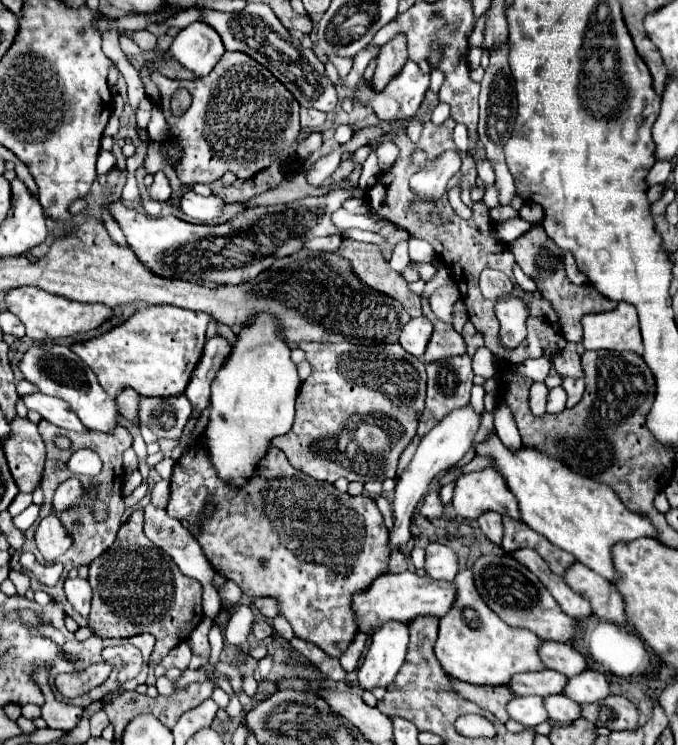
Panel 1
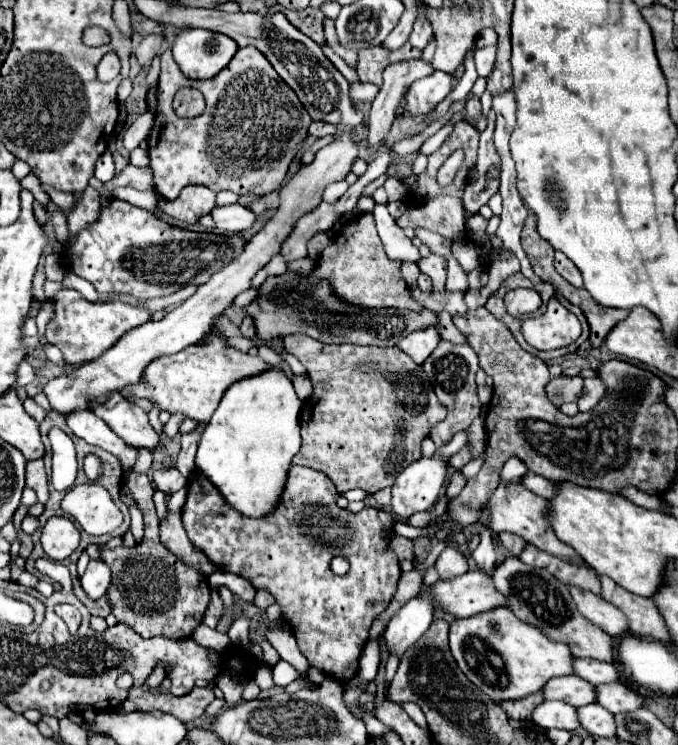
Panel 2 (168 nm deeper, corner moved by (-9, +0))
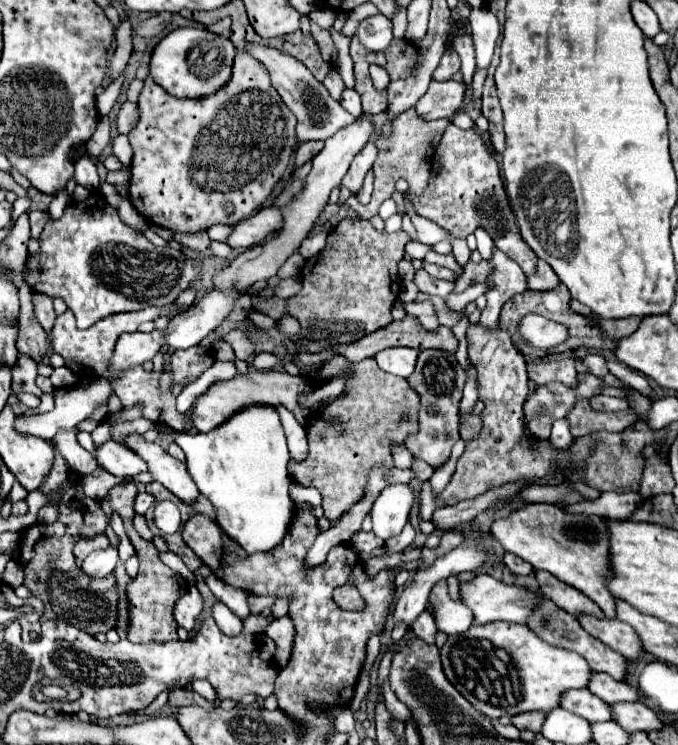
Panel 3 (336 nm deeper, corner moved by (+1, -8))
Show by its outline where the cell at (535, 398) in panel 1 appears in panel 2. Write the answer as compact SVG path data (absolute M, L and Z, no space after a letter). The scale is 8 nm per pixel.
M551 379L547 385L547 397L553 405L563 405L567 401L575 401L579 397L579 391L583 389L583 379Z

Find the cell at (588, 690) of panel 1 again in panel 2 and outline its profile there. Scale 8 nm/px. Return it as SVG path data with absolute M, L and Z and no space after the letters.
M619 681L595 685L595 699L601 707L611 711L613 715L623 713L623 711L633 711L635 707L643 705L643 697L631 691L629 687L621 685Z

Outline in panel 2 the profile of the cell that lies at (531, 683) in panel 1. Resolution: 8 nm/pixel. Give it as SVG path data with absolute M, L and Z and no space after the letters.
M577 675L553 677L543 685L543 697L545 699L565 701L573 707L581 707L581 705L595 701L593 691L595 691L595 687Z

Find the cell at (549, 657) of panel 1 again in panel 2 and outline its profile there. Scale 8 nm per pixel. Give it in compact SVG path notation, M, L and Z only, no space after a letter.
M573 657L573 669L577 677L583 677L585 681L599 685L599 683L611 683L617 681L617 669L613 663L605 663L605 661L597 661L597 659L579 659Z

